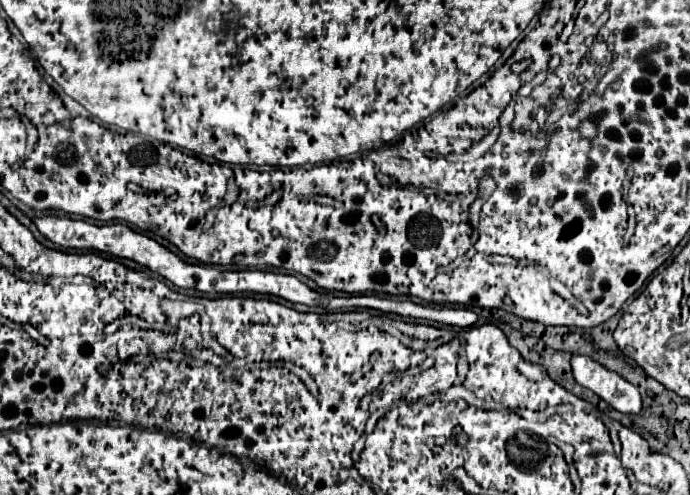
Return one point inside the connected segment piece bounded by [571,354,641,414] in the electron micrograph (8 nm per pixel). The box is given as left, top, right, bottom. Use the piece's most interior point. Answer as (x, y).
(615, 390)

